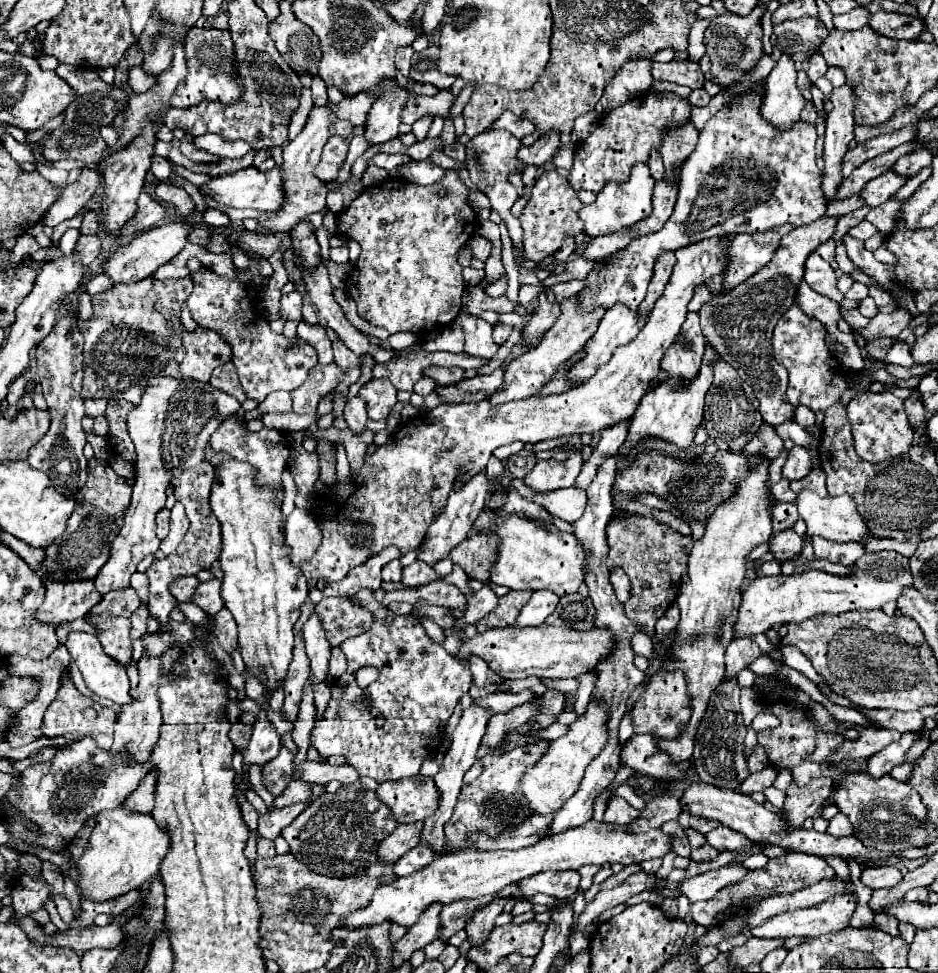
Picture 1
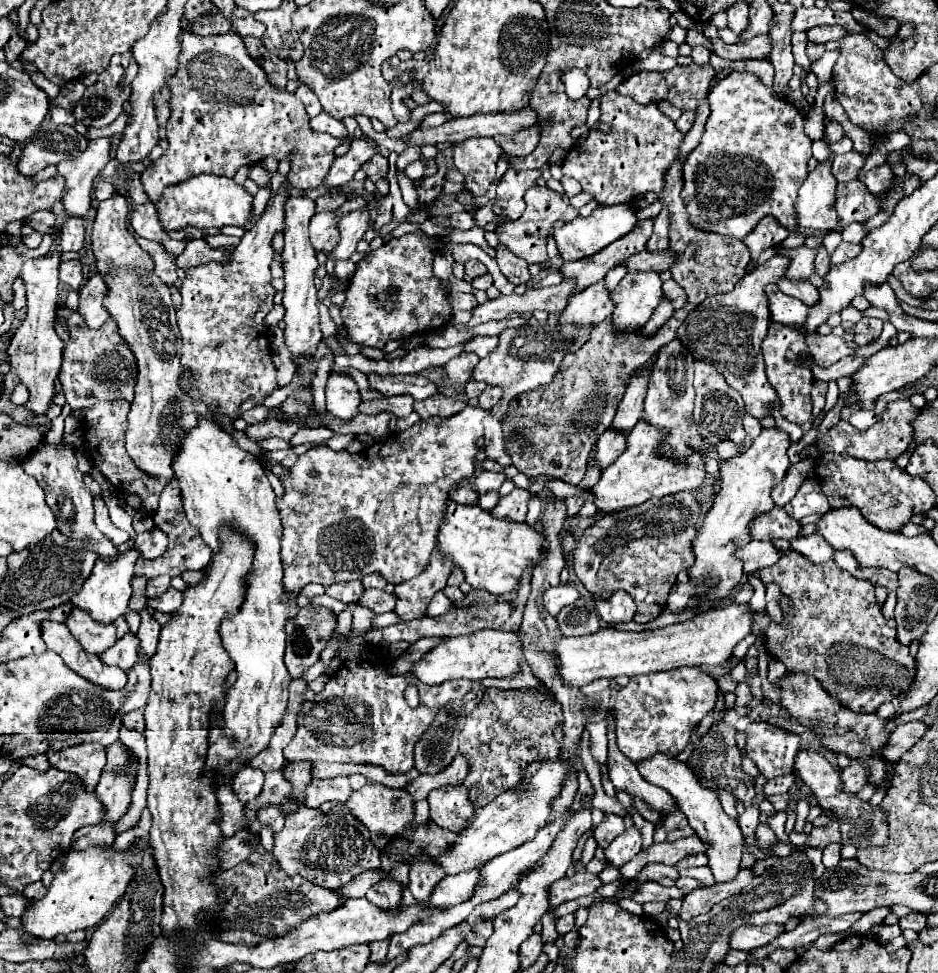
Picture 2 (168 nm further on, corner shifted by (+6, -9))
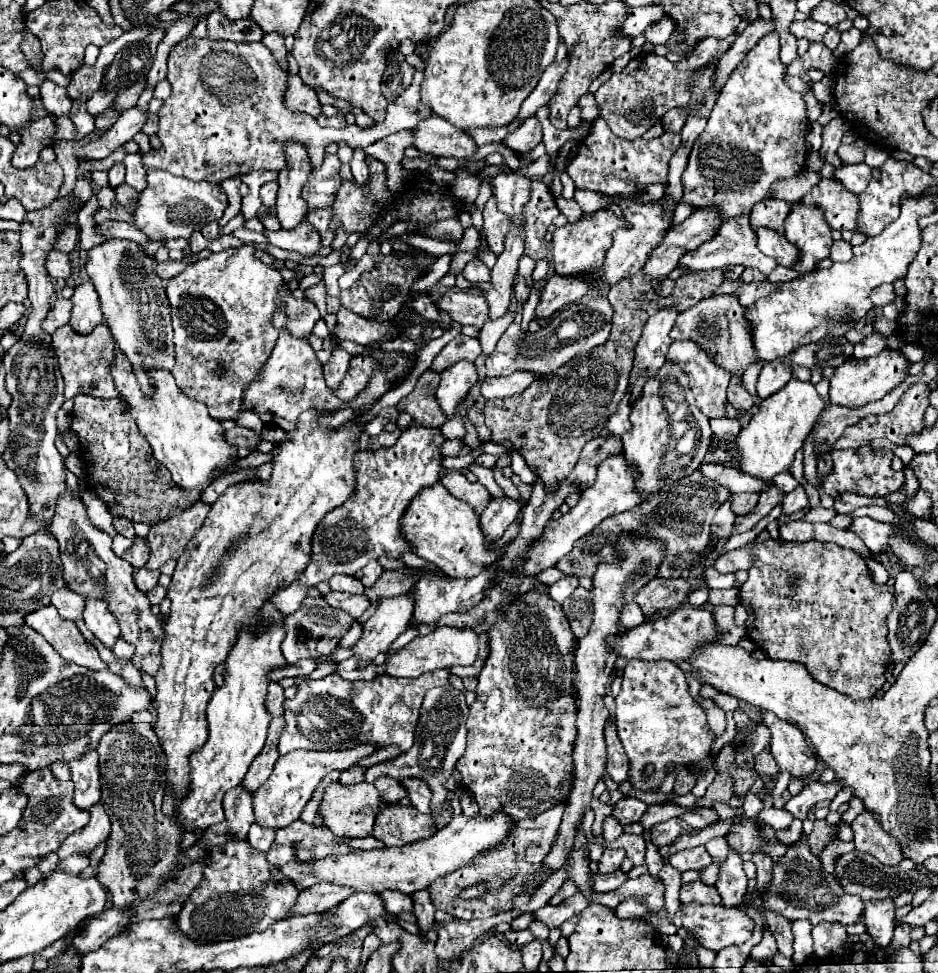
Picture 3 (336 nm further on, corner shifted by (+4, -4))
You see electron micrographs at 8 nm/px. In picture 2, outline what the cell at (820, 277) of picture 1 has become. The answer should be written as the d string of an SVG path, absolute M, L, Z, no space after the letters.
M800 246L794 250L778 250L778 252L792 260L792 264L788 266L788 274L786 274L788 280L800 282L800 280L808 280L812 274L816 274L816 268L814 268L816 252L814 250Z

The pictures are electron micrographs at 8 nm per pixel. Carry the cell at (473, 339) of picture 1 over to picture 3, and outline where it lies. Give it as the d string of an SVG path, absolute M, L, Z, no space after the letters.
M460 361L448 367L444 373L440 373L436 399L438 399L438 405L442 407L442 413L448 419L454 417L458 403L468 395L468 391L476 381L478 381L478 373L472 361Z

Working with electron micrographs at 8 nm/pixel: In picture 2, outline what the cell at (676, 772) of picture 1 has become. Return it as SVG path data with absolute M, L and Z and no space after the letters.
M654 754L652 758L642 760L638 764L638 772L642 774L642 778L646 782L668 790L674 796L674 800L678 802L680 810L686 814L688 824L696 830L696 834L704 842L710 844L710 850L706 854L710 858L708 866L710 866L710 870L714 874L714 880L716 882L728 882L728 880L732 880L738 874L738 870L740 870L740 856L742 856L744 836L742 836L742 830L740 830L738 822L734 818L730 818L722 810L716 792L698 786L698 780L694 778L694 774L688 768L688 764L680 762L680 760L672 758L672 756L666 756L666 754Z

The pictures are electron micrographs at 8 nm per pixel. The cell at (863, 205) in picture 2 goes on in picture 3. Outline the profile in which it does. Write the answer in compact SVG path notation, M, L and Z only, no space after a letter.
M822 179L808 195L804 195L798 203L808 207L818 207L830 225L830 229L850 229L856 227L856 213L858 213L858 197L848 193L842 185L836 185L832 179Z

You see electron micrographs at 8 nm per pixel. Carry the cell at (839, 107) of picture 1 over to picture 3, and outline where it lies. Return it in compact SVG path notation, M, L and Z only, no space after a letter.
M794 205L786 221L786 239L794 243L800 251L792 269L806 275L818 269L818 263L830 255L832 235L828 225L816 209L804 209L804 205Z

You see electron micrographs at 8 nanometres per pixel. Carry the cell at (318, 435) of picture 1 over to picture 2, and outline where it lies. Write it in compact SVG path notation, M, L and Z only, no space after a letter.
M266 438L266 440L256 440L256 444L266 451L290 450L292 444L290 440L282 440L282 438Z

